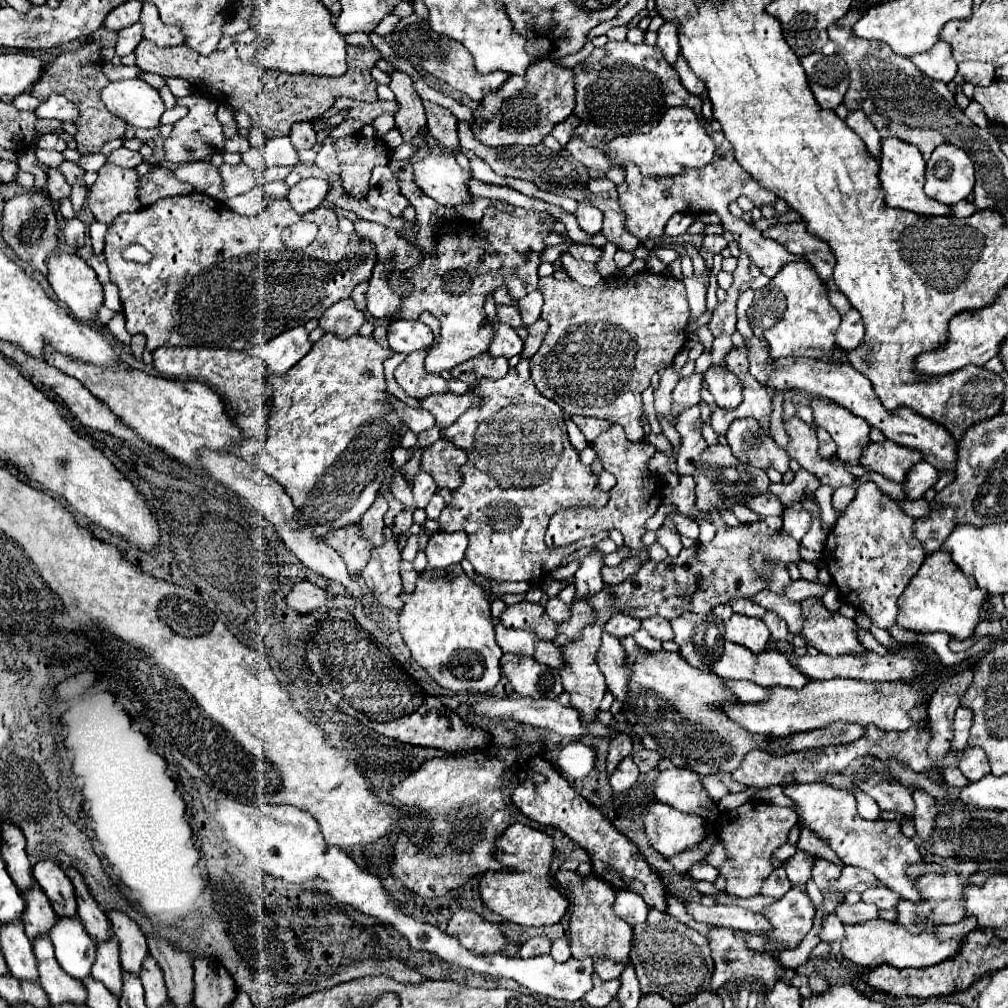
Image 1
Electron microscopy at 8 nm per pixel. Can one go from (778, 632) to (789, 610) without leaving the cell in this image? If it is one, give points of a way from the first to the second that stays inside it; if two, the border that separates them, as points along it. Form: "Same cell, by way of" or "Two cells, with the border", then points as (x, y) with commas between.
Two cells, with the border (765, 610), (774, 611), (775, 614), (778, 614), (779, 618), (782, 618), (783, 622), (787, 623), (789, 634), (791, 636)

